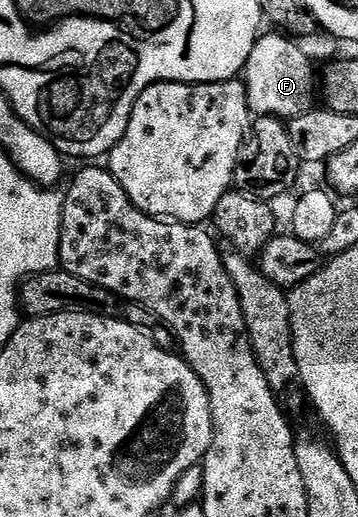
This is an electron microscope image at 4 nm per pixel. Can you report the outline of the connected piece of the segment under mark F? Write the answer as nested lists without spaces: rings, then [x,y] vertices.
[[[281,31],[269,32],[273,33],[258,36],[243,70],[249,112],[257,117],[298,117],[314,108],[313,96],[319,93],[319,77],[316,72],[313,74],[315,63],[303,55],[300,44],[292,36]]]

